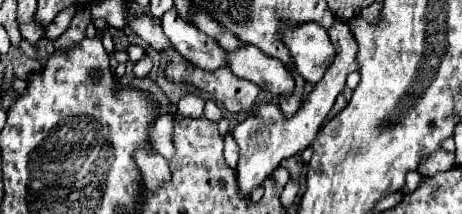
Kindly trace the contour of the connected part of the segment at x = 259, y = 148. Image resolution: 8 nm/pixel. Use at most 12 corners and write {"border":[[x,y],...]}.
{"border":[[335,21],[335,61],[293,117],[261,103],[233,129],[245,197],[285,157],[307,149],[345,77],[357,43]]}

